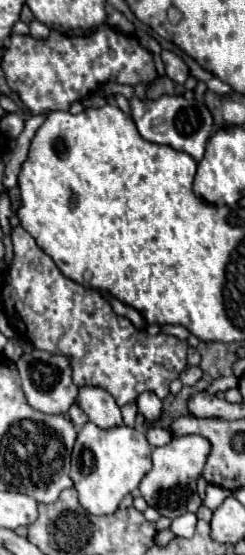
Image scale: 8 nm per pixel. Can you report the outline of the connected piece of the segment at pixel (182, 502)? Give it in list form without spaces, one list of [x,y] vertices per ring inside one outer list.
[[[184,435],[174,437],[168,445],[154,449],[152,453],[152,469],[144,475],[140,483],[140,493],[150,507],[156,507],[164,517],[176,519],[188,511],[196,513],[202,505],[202,499],[196,491],[196,479],[202,473],[206,457],[210,453],[210,443],[200,435]]]

